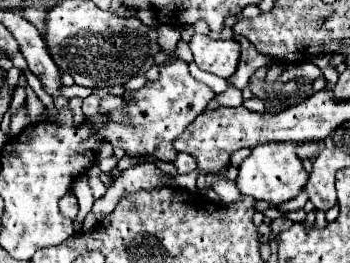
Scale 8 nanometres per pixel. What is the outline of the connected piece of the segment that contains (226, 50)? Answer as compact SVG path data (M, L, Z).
M194 35L190 39L194 63L208 73L228 79L234 75L240 57L240 45L234 39L212 39L208 35Z

